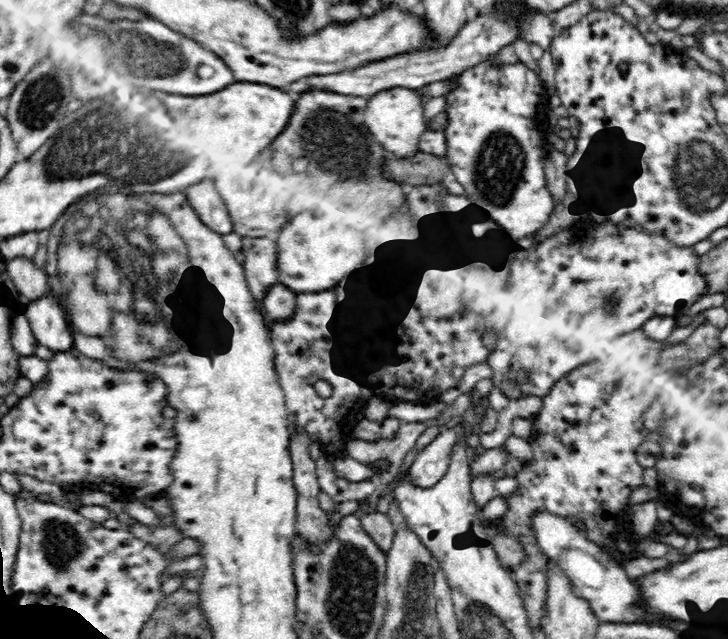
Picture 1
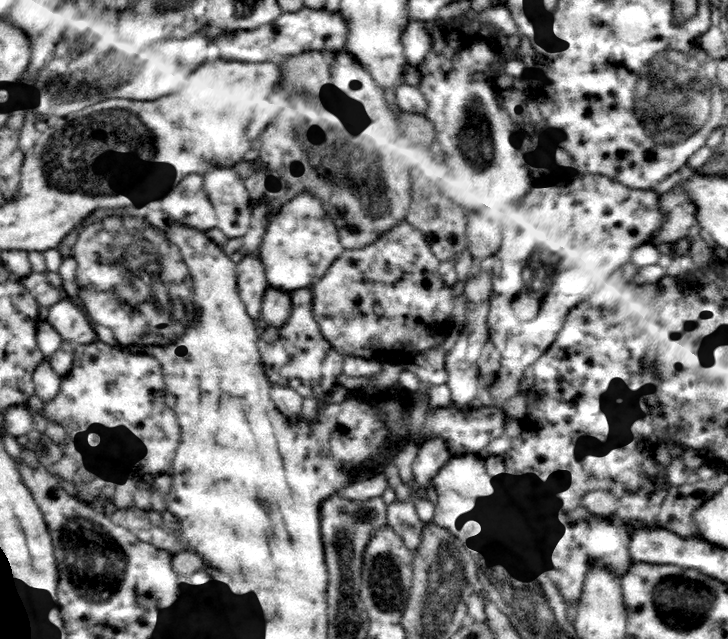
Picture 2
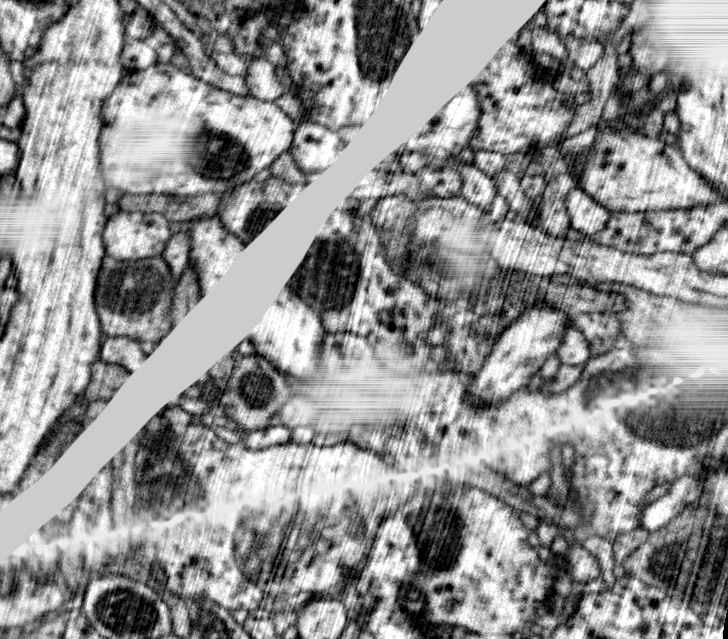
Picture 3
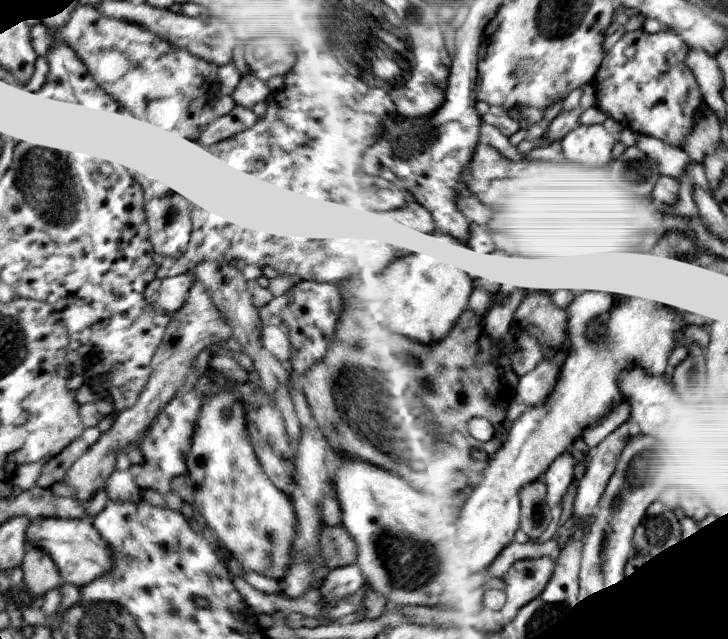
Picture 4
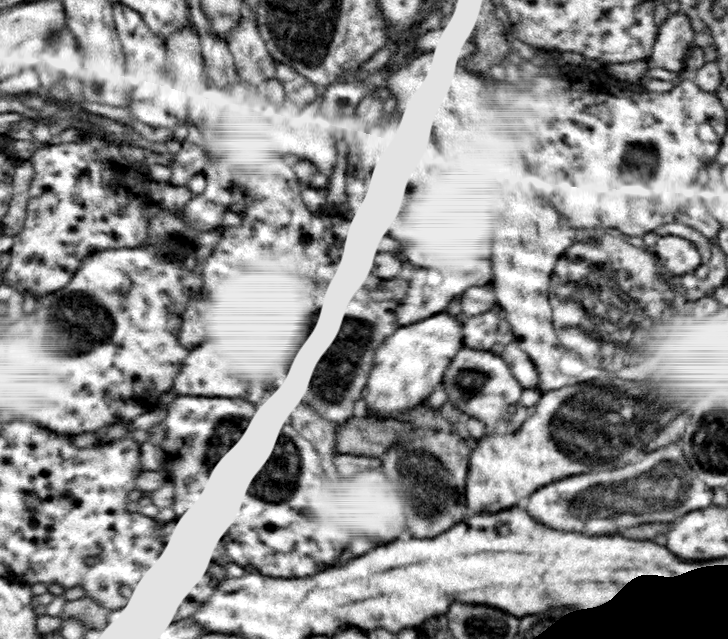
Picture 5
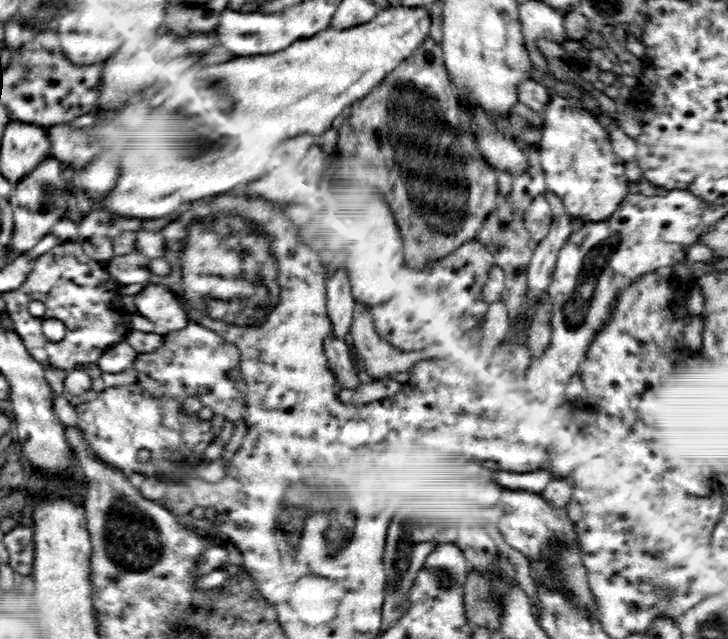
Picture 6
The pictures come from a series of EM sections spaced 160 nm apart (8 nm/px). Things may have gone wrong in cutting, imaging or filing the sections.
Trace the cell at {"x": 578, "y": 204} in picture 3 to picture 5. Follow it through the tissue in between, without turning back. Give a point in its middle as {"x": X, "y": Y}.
{"x": 150, "y": 104}

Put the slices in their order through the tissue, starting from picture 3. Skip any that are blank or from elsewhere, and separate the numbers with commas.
3, 5, 1, 2, 6, 4

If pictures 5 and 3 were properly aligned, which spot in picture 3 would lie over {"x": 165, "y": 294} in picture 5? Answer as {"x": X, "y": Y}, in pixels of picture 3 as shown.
{"x": 424, "y": 160}

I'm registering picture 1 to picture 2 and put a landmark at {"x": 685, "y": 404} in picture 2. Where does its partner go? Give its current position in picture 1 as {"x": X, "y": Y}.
{"x": 671, "y": 476}

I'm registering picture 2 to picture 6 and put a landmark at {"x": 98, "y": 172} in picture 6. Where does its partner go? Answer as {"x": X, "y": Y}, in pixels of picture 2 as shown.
{"x": 9, "y": 197}

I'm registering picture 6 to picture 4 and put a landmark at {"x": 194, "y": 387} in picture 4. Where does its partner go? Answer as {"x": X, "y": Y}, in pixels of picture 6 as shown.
{"x": 589, "y": 279}

